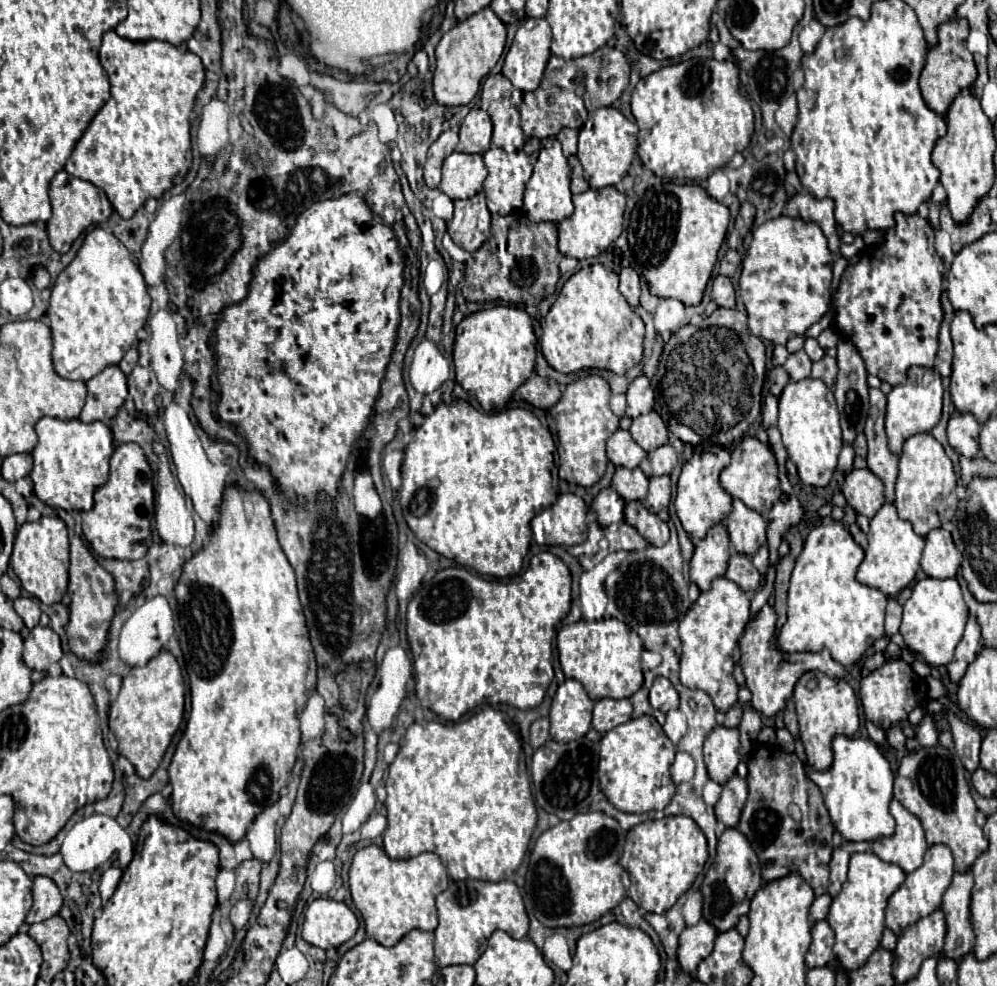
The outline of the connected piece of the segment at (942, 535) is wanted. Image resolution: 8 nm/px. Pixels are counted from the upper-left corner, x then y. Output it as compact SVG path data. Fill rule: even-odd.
M935 529L927 535L927 543L921 557L921 569L927 577L949 579L955 577L961 567L961 553L953 545L951 533L945 529Z

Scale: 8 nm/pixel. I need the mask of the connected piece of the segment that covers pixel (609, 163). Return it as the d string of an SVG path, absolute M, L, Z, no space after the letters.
M615 107L597 109L593 117L589 117L587 123L579 129L579 151L576 154L583 165L585 179L590 188L601 189L619 183L631 167L635 149L637 149L637 125L625 119L623 113Z

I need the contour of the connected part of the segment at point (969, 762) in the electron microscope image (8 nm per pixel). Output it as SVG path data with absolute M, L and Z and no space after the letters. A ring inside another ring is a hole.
M946 713L951 733L953 733L954 748L961 763L969 773L979 767L979 749L981 749L981 731L975 729L971 723L961 721L957 715Z

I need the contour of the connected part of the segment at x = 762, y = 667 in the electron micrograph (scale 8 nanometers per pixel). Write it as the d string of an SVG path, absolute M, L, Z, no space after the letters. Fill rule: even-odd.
M765 605L757 617L745 627L745 633L741 637L741 667L745 675L745 685L751 691L751 705L765 717L775 717L781 709L785 709L787 699L793 695L795 683L799 677L807 671L819 669L827 677L833 679L843 679L845 677L845 667L839 665L829 657L829 653L793 653L785 655L773 645L773 635L775 635L775 621L777 615L771 605Z

